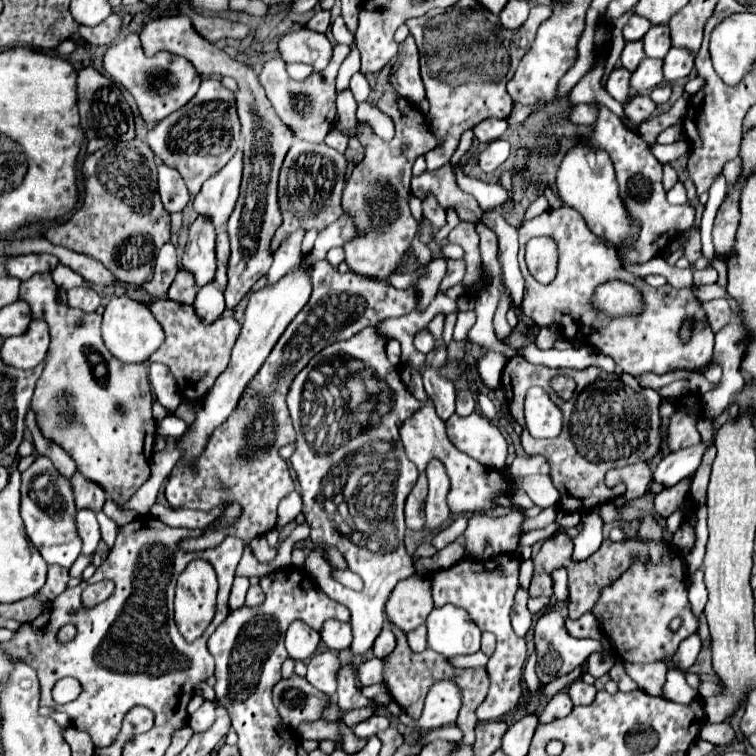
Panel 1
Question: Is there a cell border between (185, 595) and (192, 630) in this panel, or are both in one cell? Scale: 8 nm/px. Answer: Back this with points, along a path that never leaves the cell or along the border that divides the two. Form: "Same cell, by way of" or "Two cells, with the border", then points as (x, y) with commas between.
Same cell, by way of (185, 613)

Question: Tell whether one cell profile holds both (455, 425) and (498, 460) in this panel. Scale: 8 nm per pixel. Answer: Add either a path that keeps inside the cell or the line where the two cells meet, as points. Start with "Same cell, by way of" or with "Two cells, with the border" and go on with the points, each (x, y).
Same cell, by way of (496, 439)

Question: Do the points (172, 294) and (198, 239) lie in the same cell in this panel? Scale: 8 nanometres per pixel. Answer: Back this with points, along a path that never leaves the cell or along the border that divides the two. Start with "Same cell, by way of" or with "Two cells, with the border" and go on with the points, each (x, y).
Two cells, with the border (180, 269), (190, 272), (193, 275), (193, 279), (195, 279), (195, 284), (198, 286), (198, 288)

